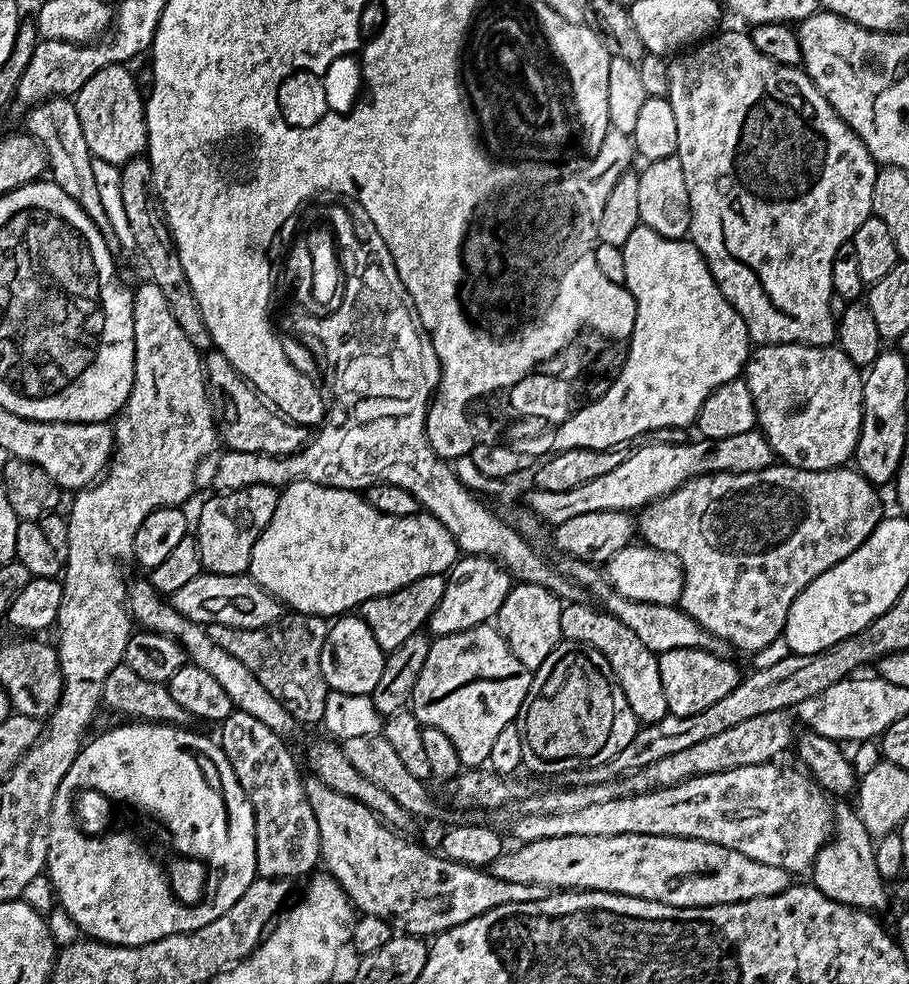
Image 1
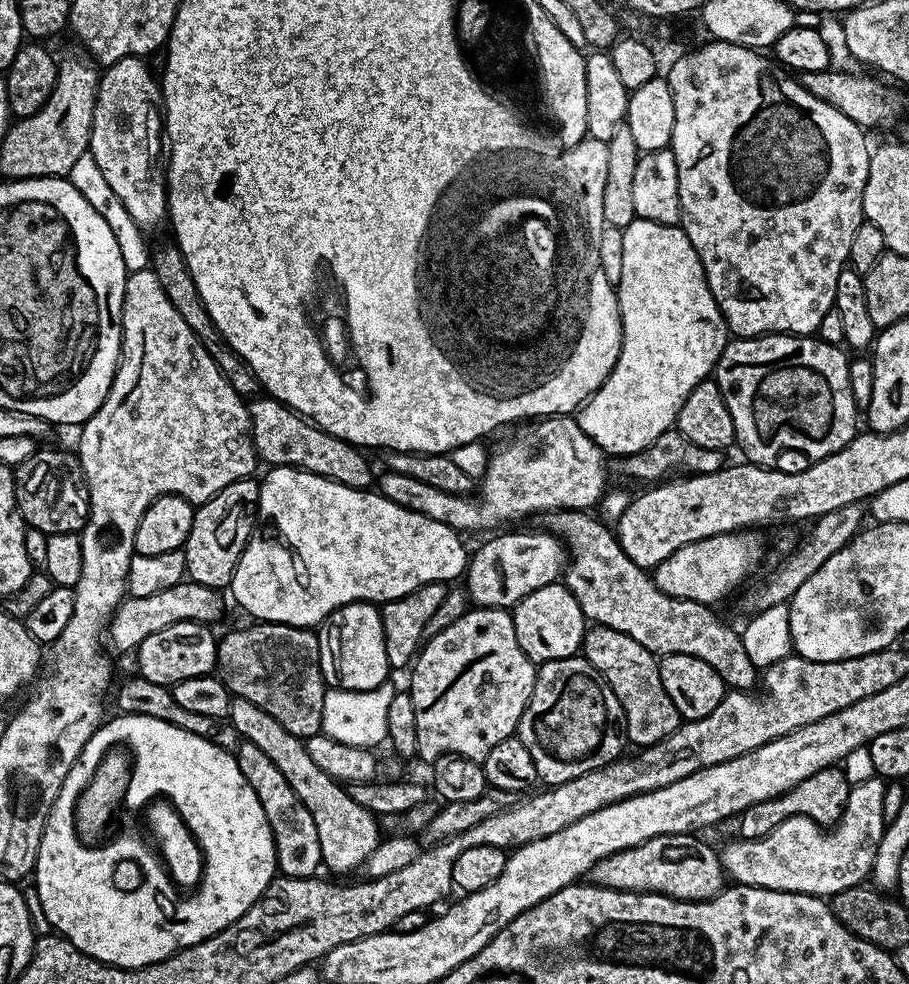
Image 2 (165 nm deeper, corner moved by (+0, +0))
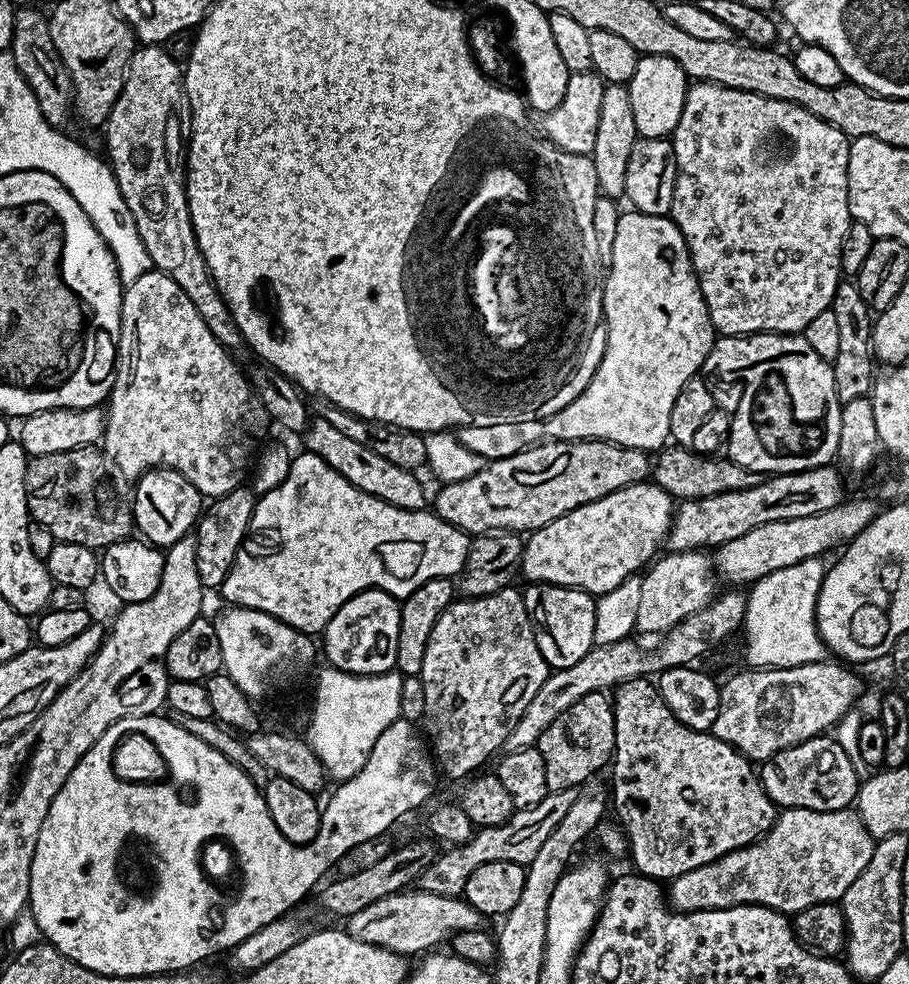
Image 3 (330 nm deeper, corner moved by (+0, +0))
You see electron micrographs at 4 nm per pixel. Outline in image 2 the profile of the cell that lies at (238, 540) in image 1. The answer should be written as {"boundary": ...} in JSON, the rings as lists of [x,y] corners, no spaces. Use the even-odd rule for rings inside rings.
{"boundary":[[[245,478],[230,482],[230,486],[218,490],[193,511],[190,534],[182,549],[186,558],[186,576],[191,583],[217,590],[231,585],[238,558],[252,537],[259,503],[260,480]]]}

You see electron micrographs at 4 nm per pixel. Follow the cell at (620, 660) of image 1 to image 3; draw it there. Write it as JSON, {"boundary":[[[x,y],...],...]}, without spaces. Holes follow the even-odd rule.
{"boundary":[[[648,678],[627,680],[624,684],[619,685],[614,692],[612,713],[614,714],[614,730],[616,731],[616,748],[612,752],[610,761],[610,773],[612,772],[612,800],[610,796],[610,804],[611,807],[612,804],[616,807],[616,816],[620,819],[618,822],[626,837],[627,851],[629,853],[632,851],[632,864],[636,867],[633,869],[639,875],[648,876],[652,880],[671,882],[690,870],[698,870],[698,866],[706,866],[734,850],[742,850],[756,843],[776,823],[778,808],[766,794],[764,783],[760,780],[753,761],[742,755],[736,748],[730,747],[729,744],[712,735],[711,731],[690,730],[690,726],[678,722],[678,718],[674,718],[674,714],[661,698],[657,685],[653,681],[651,684],[650,681],[651,679]]]}

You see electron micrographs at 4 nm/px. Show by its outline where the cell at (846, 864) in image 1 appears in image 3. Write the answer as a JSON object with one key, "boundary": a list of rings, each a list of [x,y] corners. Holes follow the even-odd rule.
{"boundary":[[[828,734],[815,736],[806,742],[796,744],[793,748],[782,750],[770,760],[763,761],[758,775],[771,800],[788,800],[784,802],[793,808],[819,812],[833,812],[853,807],[861,781],[839,739],[832,737],[831,740],[830,737]]]}

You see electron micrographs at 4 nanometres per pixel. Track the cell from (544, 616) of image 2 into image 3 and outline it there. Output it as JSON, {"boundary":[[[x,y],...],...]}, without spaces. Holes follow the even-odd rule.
{"boundary":[[[532,582],[527,587],[522,592],[526,614],[530,618],[534,642],[538,642],[538,650],[549,669],[574,666],[578,658],[586,658],[586,654],[594,646],[596,602],[592,593],[557,584]]]}

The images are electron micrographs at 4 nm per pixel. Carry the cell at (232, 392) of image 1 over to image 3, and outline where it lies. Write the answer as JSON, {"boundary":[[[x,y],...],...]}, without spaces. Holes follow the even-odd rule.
{"boundary":[[[319,418],[313,419],[304,429],[302,439],[303,447],[307,451],[322,457],[335,472],[346,478],[346,482],[350,482],[350,486],[402,510],[419,512],[425,507],[424,488],[416,477],[419,475],[413,469],[394,466],[394,462],[389,462],[379,454],[374,454],[374,450],[368,449],[367,446],[352,441],[347,434],[341,434],[335,426],[330,426],[330,422]]]}

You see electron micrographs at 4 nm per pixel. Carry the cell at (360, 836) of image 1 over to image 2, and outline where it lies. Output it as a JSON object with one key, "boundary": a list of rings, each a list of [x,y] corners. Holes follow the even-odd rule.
{"boundary":[[[246,698],[233,699],[226,719],[234,726],[241,741],[254,742],[254,746],[259,746],[269,756],[270,762],[274,762],[274,766],[278,766],[278,771],[286,777],[286,782],[290,782],[294,794],[302,798],[306,810],[310,810],[310,818],[314,818],[314,826],[318,826],[318,846],[322,846],[323,867],[332,872],[363,869],[382,839],[382,829],[373,812],[354,802],[345,785],[330,778],[326,770],[320,769],[311,760],[310,750],[306,750],[301,737],[290,734],[282,722],[270,718],[266,710],[258,710],[254,702],[246,702]]]}

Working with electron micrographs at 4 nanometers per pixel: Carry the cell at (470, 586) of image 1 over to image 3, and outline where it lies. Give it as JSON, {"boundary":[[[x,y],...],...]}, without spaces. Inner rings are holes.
{"boundary":[[[655,482],[631,484],[620,488],[594,502],[570,510],[562,518],[554,518],[554,522],[546,526],[535,529],[524,540],[524,557],[520,559],[520,572],[528,582],[580,588],[583,592],[592,593],[593,597],[601,596],[603,592],[614,590],[624,580],[635,577],[640,567],[639,572],[657,559],[661,551],[660,544],[662,548],[667,541],[668,531],[672,528],[673,515],[672,496]]]}

